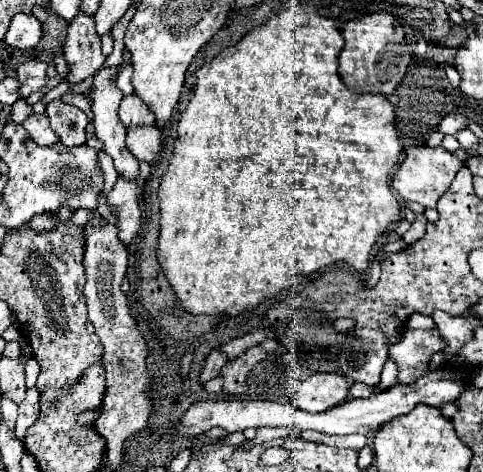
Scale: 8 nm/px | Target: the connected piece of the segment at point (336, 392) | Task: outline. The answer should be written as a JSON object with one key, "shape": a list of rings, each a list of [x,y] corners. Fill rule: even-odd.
{"shape":[[[317,372],[305,380],[289,378],[283,386],[285,394],[305,412],[323,412],[347,400],[349,380],[341,374]]]}

